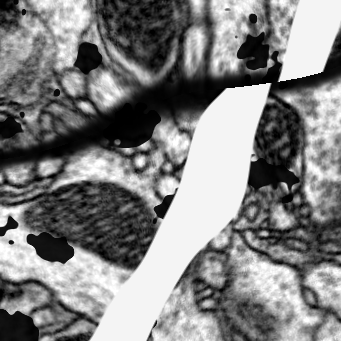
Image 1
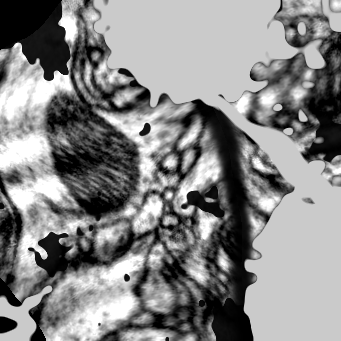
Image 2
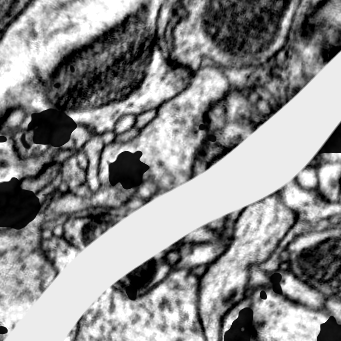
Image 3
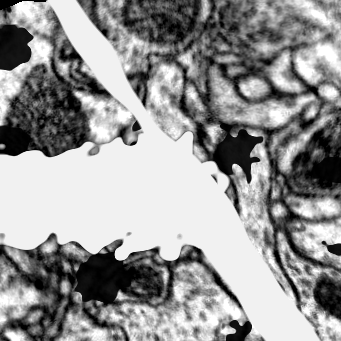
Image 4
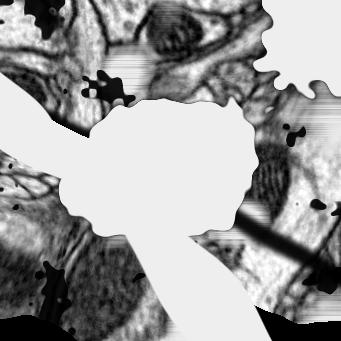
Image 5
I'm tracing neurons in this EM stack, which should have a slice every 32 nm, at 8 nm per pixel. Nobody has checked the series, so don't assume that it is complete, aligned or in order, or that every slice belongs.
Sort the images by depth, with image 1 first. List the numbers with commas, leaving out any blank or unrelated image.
1, 2, 5, 3, 4

